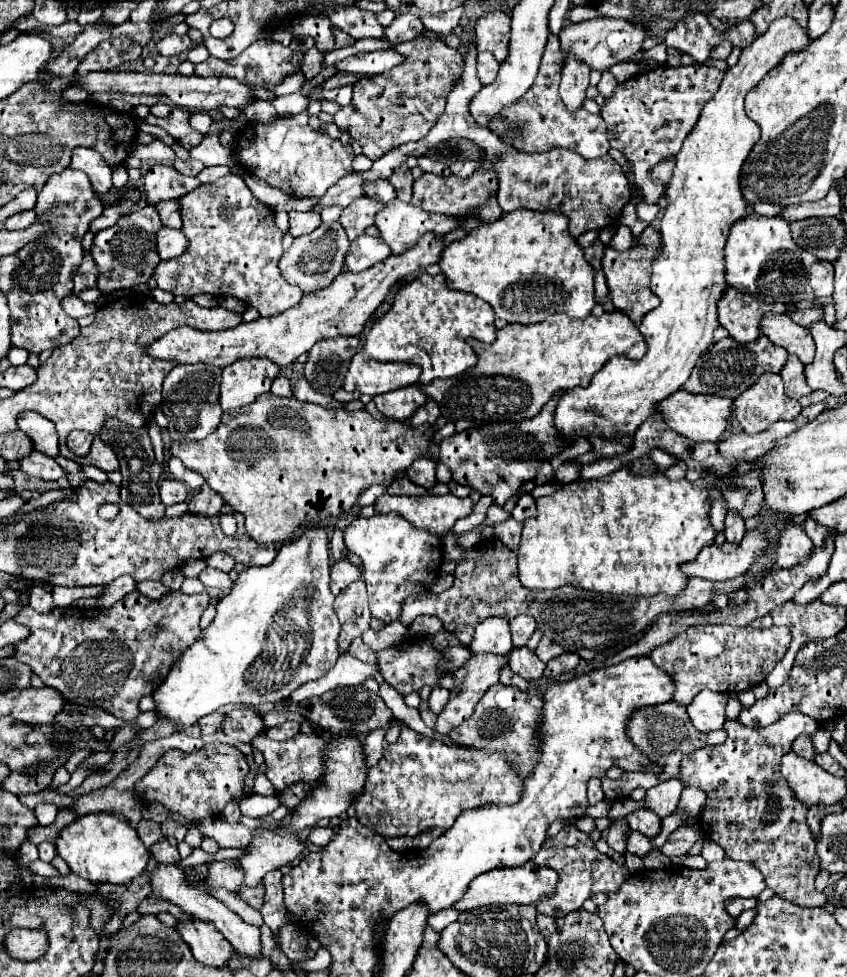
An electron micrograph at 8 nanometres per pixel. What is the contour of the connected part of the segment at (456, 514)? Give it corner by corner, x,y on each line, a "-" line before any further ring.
452,493
448,495
422,495
422,497
398,497
398,495
380,495
374,501
376,513
398,513
418,529
424,529
434,535
442,535
452,529
456,519
466,517
472,511
472,499
458,499

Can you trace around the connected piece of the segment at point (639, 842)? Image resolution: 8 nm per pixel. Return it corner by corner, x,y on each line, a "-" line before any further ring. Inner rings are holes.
630,831
626,837
628,837
628,843
630,843
630,853
636,853
636,855
644,857
652,849
650,839
642,837
638,831

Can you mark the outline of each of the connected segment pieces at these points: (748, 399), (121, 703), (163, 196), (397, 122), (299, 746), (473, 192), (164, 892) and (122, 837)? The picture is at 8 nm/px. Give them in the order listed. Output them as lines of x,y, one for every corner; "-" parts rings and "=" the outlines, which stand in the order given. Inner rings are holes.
762,373
762,377
734,401
734,407
738,423
750,435
764,431
774,421
796,419
802,413
800,403
786,397
782,377
776,373
=
132,591
116,601
108,609
85,609
68,606
54,607
48,613
38,613
32,607
24,607
14,621
28,627
30,635
14,643
14,659
30,665
30,669
44,681
44,685
60,691
68,701
86,707
100,707
122,721
134,721
140,713
138,701
154,691
154,685
170,673
170,665
178,661
178,653
184,653
200,635
200,617
208,607
208,593
184,595
174,591
162,599
150,599
140,591
=
152,165
144,175
144,191
148,205
178,199
184,193
190,193
194,187
198,187
198,181
194,181
194,177
178,173
172,165
=
418,35
412,41
398,43
394,49
406,55
406,63
354,83
352,101
334,115
334,123
338,127
348,127
352,139
360,143
362,153
372,161
394,147
426,137
434,121
442,115
450,87
462,73
460,51
448,47
440,39
=
298,733
296,737
288,739
288,741
270,741
266,735
258,735
254,741
252,741
252,747
254,749
260,749
262,755
264,755
264,761
266,761
266,777
274,783
274,787
278,791
286,789
288,785
296,783
296,781
316,781
320,777
320,773
324,771
324,763
322,763
322,753
324,753
324,747
326,747
326,741
320,733
314,733
314,735
304,735
304,733
=
484,161
482,169
478,169
472,177
462,179
458,175
448,175
440,177
434,173
424,173
414,181
412,187
412,205
430,211
430,213
442,213
442,215
464,215
470,209
476,209
480,203
486,201
486,197
498,189
498,179
494,175
494,169
488,161
=
158,865
156,871
152,873
152,893
160,899
166,899
182,909
186,909
188,913
194,913
194,917
198,917
200,921
210,921
210,925
214,925
232,945
238,953
242,953
244,957
252,957
258,959
262,955
262,945
260,945
260,931
254,925
244,923
234,911
230,911
224,903
220,903
218,899
214,899
210,893
202,891
202,889
192,889
186,879
182,877
184,871
180,871
176,865
=
110,813
84,815
60,831
58,855
70,865
72,873
94,883
122,883
128,885
136,875
146,869
148,851
138,837
136,829

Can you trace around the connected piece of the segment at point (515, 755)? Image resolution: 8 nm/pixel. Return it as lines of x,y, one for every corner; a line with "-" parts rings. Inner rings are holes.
492,685
482,701
476,705
476,711
472,713
470,719
466,719
460,727
450,731
450,739
460,743
460,745
472,745
480,749
490,749
490,751
506,751
508,759
514,761
520,779
524,779
530,769
538,761
538,753
534,747
536,739
536,729
538,729
538,715
542,709
542,699
532,695
532,693
522,693
520,689
506,687
506,685

